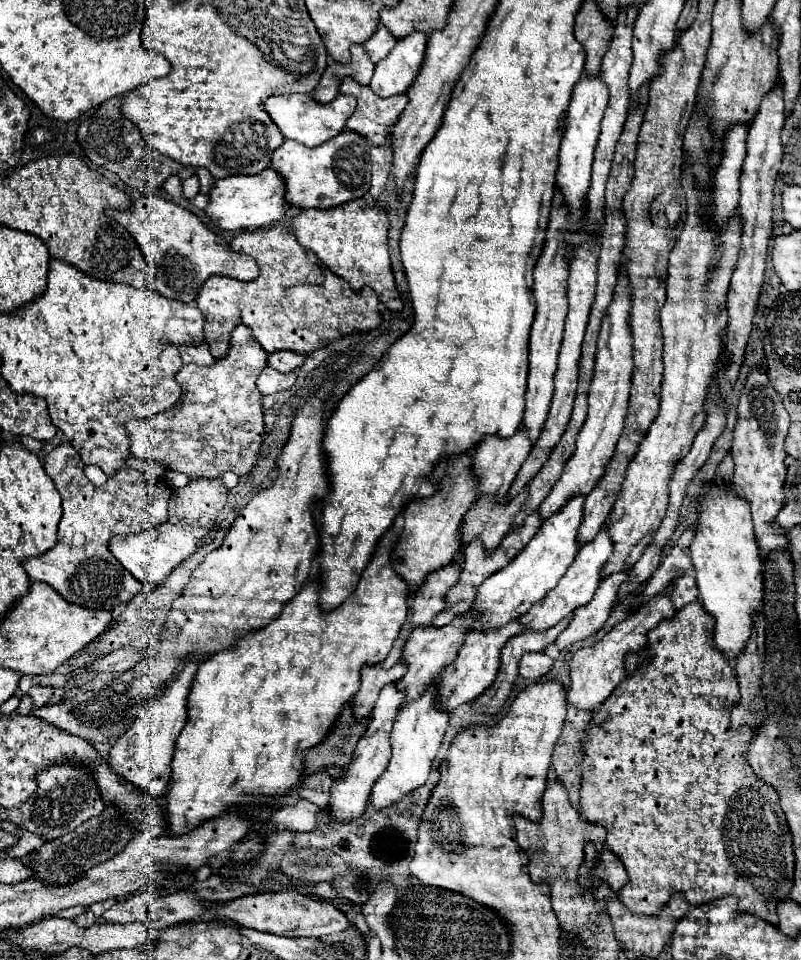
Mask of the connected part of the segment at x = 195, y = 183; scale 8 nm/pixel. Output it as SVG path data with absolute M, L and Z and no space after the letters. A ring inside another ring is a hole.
M191 175L191 177L185 179L181 185L183 185L183 195L185 195L187 199L191 199L191 197L195 197L195 195L199 193L199 179L197 179L197 175Z

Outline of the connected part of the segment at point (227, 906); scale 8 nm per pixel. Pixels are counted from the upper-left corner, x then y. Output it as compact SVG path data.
M269 891L269 893L257 893L257 895L245 895L235 901L213 905L209 907L211 915L217 915L221 919L231 919L241 927L257 929L276 935L287 937L327 937L333 933L341 933L349 929L349 919L345 913L335 909L335 905L327 901L315 901L311 897L305 897L297 891Z

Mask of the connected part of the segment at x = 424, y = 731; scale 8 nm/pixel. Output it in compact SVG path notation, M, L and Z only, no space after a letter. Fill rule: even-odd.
M429 689L429 693L425 693L425 697L419 697L417 701L413 701L413 705L407 705L395 719L395 725L391 731L389 765L387 765L385 773L375 781L373 791L369 795L369 803L379 811L391 807L393 803L401 801L401 797L405 797L407 793L411 793L417 787L427 783L431 763L437 757L445 729L449 725L449 717L445 717L445 713L437 713L437 709L433 709L433 705L429 705L429 701L433 701L433 689Z

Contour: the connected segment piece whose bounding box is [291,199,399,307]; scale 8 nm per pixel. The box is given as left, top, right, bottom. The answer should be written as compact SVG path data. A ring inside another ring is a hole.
M357 199L333 209L305 209L293 217L291 225L301 247L313 251L317 259L321 259L331 273L345 279L351 289L359 291L363 287L371 287L385 307L391 299L399 297L387 251L389 221L385 209L369 207L363 199Z

